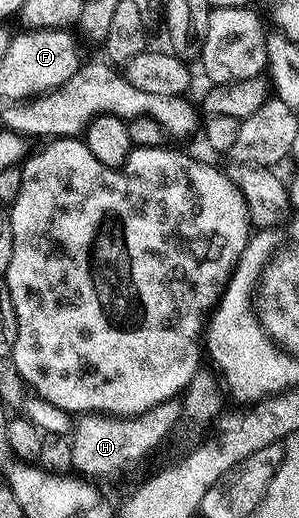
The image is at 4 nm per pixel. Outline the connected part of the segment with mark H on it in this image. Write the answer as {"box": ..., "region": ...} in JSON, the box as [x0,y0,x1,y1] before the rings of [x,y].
{"box":[72,399,181,478],"region":[[[173,399],[133,419],[83,415],[72,432],[72,468],[86,478],[110,476],[128,470],[156,449],[174,426],[179,425],[180,419],[181,403]]]}

